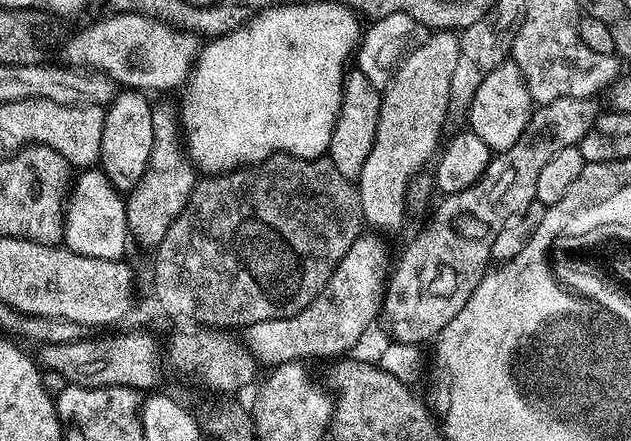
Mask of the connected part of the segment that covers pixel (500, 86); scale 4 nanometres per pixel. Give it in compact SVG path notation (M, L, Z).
M507 61L498 65L482 81L478 91L474 93L473 101L466 114L466 122L468 121L467 126L475 135L482 137L482 141L486 141L486 145L493 153L499 153L510 149L510 145L514 145L514 141L522 137L533 110L534 104L518 65Z

